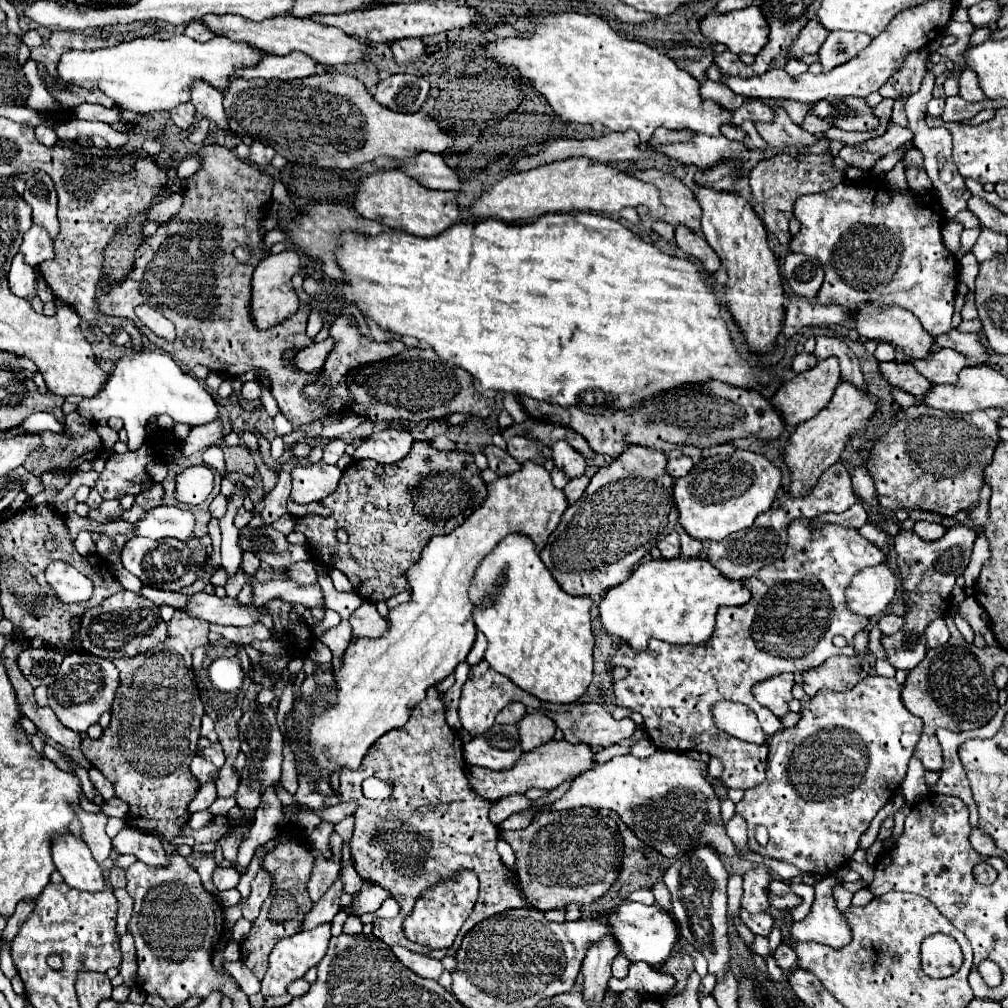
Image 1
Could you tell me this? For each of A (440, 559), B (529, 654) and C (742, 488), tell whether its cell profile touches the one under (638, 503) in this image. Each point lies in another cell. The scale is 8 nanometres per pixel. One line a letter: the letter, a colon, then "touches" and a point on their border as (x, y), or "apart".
A: touches (555, 527)
B: touches (558, 582)
C: touches (674, 502)

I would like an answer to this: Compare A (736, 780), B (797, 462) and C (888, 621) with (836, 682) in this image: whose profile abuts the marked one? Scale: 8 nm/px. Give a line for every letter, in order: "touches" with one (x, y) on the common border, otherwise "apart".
A: touches (827, 659)
B: apart
C: apart

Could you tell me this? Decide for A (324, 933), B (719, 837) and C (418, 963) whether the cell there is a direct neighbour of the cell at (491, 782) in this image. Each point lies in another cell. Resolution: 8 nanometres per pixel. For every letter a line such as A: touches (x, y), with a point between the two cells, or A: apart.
A: apart
B: touches (582, 773)
C: apart

